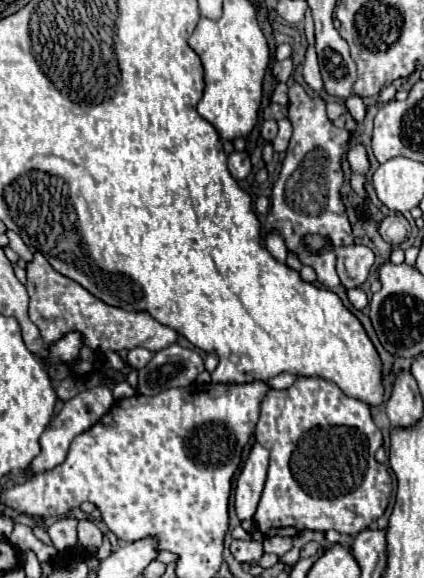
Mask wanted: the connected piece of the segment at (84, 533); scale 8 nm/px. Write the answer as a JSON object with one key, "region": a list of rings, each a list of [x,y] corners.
{"region":[[[91,519],[79,521],[79,543],[83,547],[93,547],[93,545],[99,547],[101,541],[103,541],[103,533]]]}

